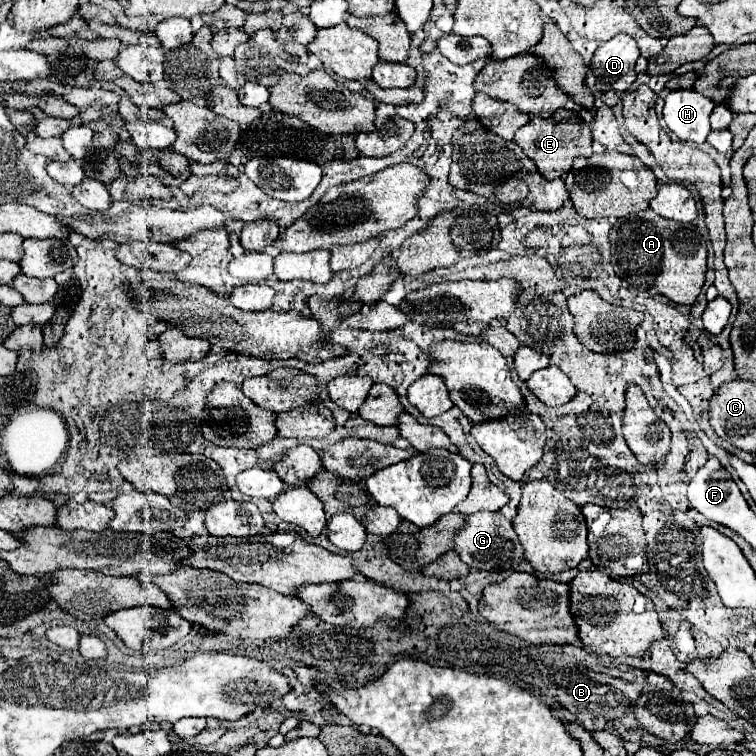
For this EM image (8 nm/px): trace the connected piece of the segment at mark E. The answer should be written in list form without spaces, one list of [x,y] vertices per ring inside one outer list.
[[[559,108],[549,118],[531,118],[523,128],[519,128],[515,132],[513,140],[535,162],[537,170],[547,180],[555,180],[555,178],[567,174],[571,170],[571,164],[575,158],[591,156],[591,130],[589,130],[587,122],[577,118],[577,114],[567,108]]]

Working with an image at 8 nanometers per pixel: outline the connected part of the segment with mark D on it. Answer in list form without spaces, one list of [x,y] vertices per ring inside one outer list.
[[[617,34],[615,38],[603,42],[591,58],[591,72],[595,76],[597,90],[629,90],[637,76],[637,58],[639,48],[627,34]]]

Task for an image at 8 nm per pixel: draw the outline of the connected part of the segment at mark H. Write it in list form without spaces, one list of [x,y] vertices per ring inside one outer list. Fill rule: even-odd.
[[[671,90],[665,98],[663,118],[677,138],[703,144],[709,128],[709,116],[715,102],[695,90]]]

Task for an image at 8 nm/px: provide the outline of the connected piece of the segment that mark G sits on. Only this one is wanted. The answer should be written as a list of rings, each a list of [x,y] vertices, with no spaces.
[[[477,512],[467,518],[467,524],[463,530],[455,536],[455,550],[459,558],[469,566],[477,570],[517,570],[521,562],[525,560],[525,550],[521,542],[517,540],[517,534],[513,530],[513,524],[505,520],[499,512]]]

